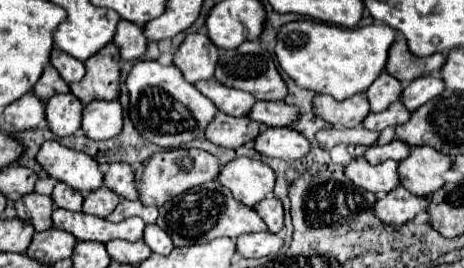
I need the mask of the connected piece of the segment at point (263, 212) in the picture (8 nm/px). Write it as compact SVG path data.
M267 197L267 199L259 201L253 209L267 223L267 229L271 233L281 233L283 231L283 205L281 205L279 199Z

